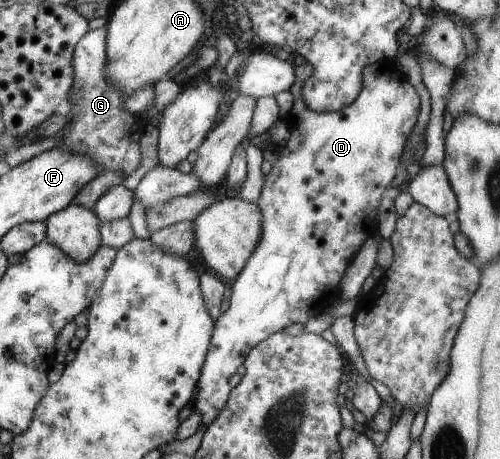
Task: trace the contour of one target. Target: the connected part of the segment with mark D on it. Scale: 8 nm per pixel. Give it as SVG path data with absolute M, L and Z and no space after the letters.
M386 59L371 65L366 65L361 72L361 88L356 98L345 107L340 110L331 113L317 113L306 108L305 102L301 98L301 89L304 86L305 81L311 76L313 67L309 62L304 61L300 66L294 65L295 81L289 88L293 96L292 107L284 117L289 137L287 138L286 144L280 149L280 157L276 162L271 165L271 170L266 174L263 179L263 185L259 197L256 200L256 204L261 212L261 237L256 245L255 251L250 255L250 258L246 261L246 264L242 267L242 270L238 273L238 276L233 279L232 293L230 300L225 306L225 309L215 318L213 322L213 329L209 340L209 347L198 377L195 382L195 395L192 400L192 408L194 412L199 412L201 418L201 425L208 426L218 411L224 406L228 393L230 392L230 386L228 385L228 378L236 372L236 368L243 364L246 355L267 336L270 336L273 332L282 331L284 327L291 324L292 321L305 323L314 312L321 312L326 306L330 306L336 298L338 298L338 284L342 278L346 267L349 262L354 258L354 255L358 252L361 244L368 238L378 234L377 221L377 208L381 199L381 196L393 187L395 183L396 166L398 159L403 152L406 139L408 134L411 132L412 127L416 122L416 116L420 108L420 101L418 100L418 94L412 85L408 83L405 75L401 72L401 68L397 62L393 59Z

